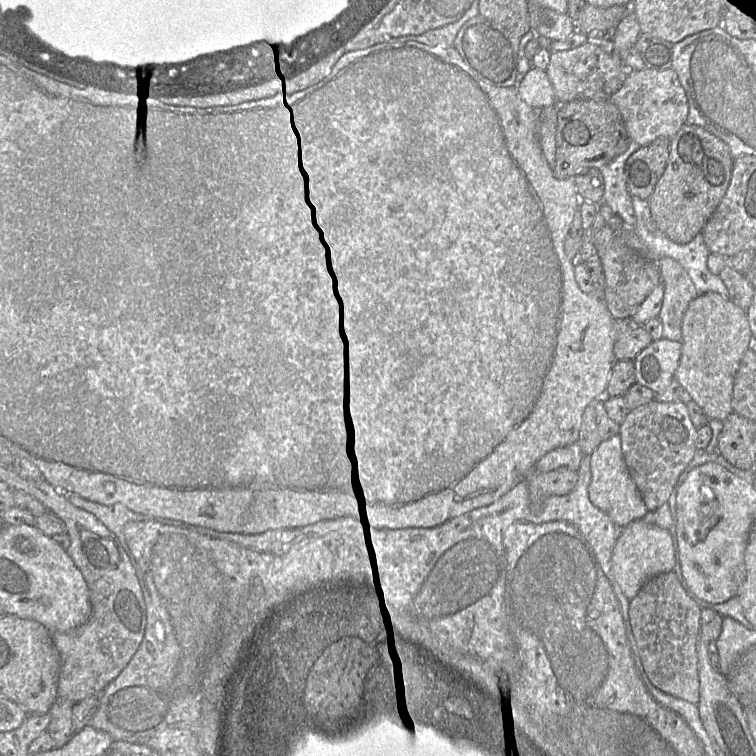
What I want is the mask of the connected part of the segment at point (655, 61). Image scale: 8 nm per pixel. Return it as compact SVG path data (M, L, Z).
M640 33L634 48L641 55L646 68L665 70L672 66L672 47L670 42Z

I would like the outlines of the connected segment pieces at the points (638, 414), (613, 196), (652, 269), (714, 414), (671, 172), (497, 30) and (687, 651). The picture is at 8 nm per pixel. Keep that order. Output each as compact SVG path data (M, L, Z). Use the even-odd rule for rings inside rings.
M654 398L630 411L621 423L619 435L623 458L648 512L667 503L680 475L697 451L696 433L687 404L681 401L658 402Z
M631 140L628 148L622 154L604 167L597 168L601 171L604 179L603 203L623 219L626 227L635 225L636 216L632 197L627 191L624 167L628 157L639 147L641 145Z
M617 234L604 252L597 255L605 275L604 301L615 319L629 321L655 287L662 283L659 265L632 249L625 239Z
M707 292L692 300L684 313L682 355L675 379L704 410L709 419L724 421L734 412L734 379L753 336L746 311L730 298L724 298L715 292Z
M684 124L670 139L670 152L665 170L648 198L653 221L657 228L670 240L678 244L691 241L713 214L724 197L733 171L734 158L728 145L717 136L700 126Z
M476 15L459 30L453 47L463 60L497 87L513 87L518 74L518 49L520 38L499 24Z
M672 571L648 579L637 595L629 600L628 616L640 660L649 680L660 690L693 704L699 701L699 675L696 644L699 637L701 608L681 586Z

